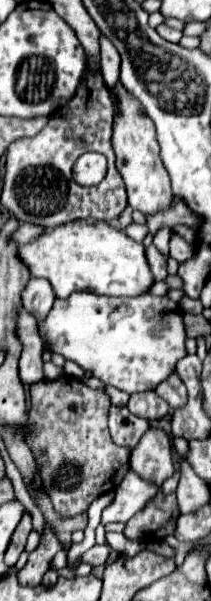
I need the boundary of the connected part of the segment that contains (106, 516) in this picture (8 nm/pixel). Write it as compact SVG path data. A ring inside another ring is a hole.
M132 470L120 482L114 502L102 512L102 524L128 522L156 494L156 486L138 478Z

